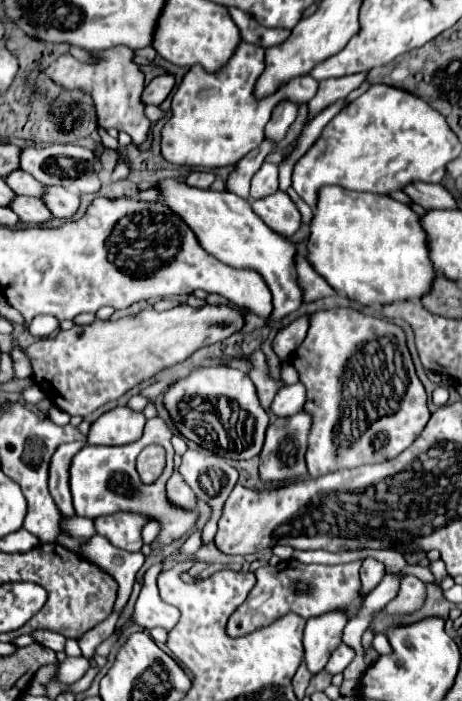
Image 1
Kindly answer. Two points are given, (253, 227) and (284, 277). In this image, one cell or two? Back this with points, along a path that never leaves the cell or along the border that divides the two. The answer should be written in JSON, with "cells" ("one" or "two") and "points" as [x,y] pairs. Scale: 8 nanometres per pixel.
{"cells":"one","points":[[268,251]]}

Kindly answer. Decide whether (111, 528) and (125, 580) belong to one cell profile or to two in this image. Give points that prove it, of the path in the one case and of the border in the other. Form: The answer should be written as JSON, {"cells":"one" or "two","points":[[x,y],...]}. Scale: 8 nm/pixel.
{"cells":"two","points":[[97,534],[106,537],[109,541],[111,541],[113,545],[115,545],[115,547],[120,547],[121,549],[125,549],[125,551],[140,551]]}

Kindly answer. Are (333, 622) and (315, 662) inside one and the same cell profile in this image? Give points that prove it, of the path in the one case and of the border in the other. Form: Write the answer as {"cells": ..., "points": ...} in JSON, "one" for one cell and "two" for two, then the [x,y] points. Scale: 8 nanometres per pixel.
{"cells":"one","points":[[319,632],[321,648]]}

